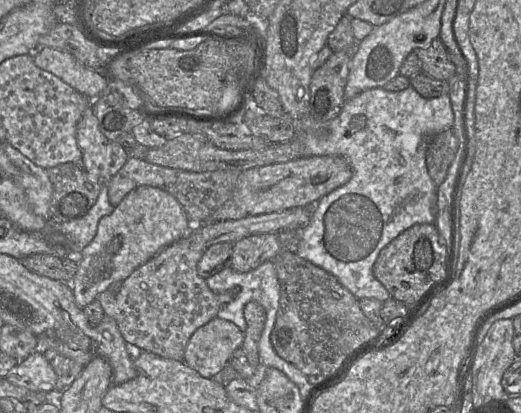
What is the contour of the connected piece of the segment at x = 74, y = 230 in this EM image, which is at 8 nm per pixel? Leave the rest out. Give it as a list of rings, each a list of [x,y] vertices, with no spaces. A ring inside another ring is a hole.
[[[103,182],[96,203],[84,216],[68,222],[51,222],[55,230],[68,238],[70,249],[76,256],[95,237],[100,219],[114,211],[116,206],[110,202],[108,192],[108,182]]]

